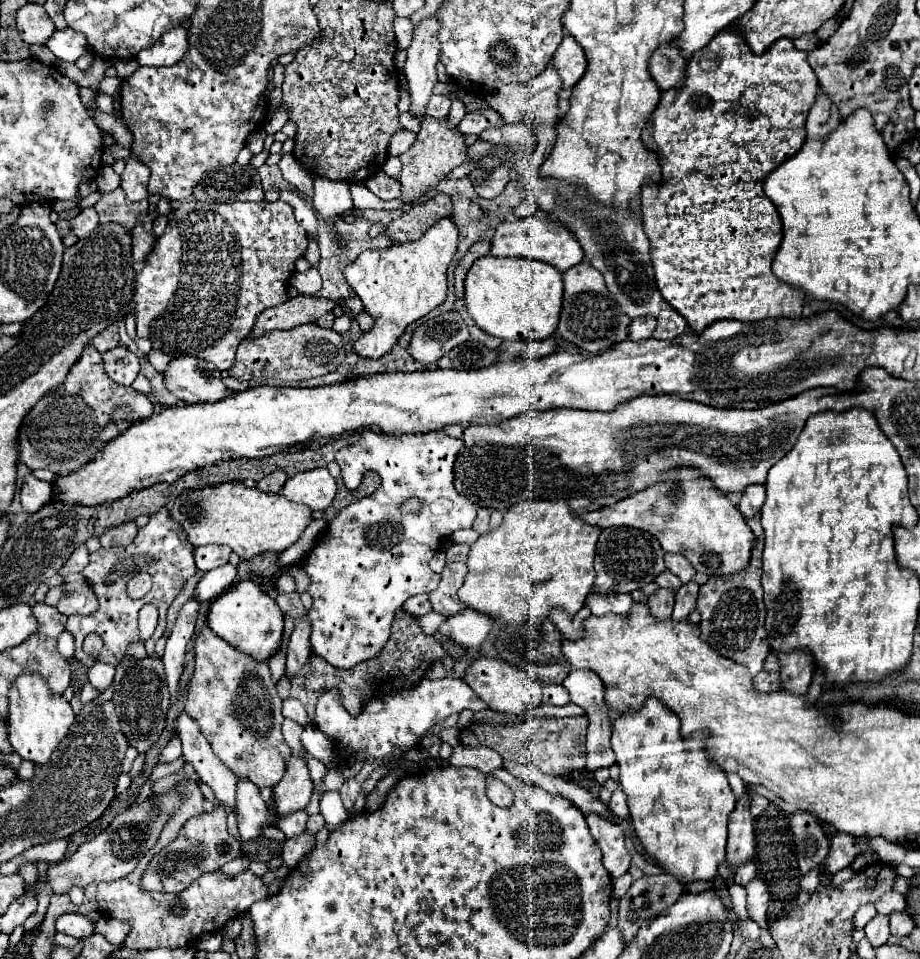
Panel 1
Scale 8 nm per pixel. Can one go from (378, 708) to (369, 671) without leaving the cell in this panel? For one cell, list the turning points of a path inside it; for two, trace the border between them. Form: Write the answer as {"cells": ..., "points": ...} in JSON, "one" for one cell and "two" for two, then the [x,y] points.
{"cells":"two","points":[[323,691],[337,689],[343,707],[353,717],[359,716],[365,703],[378,698]]}

